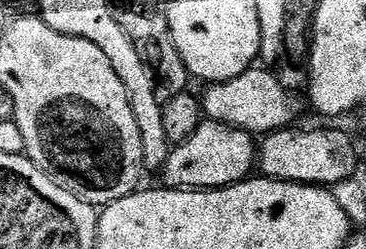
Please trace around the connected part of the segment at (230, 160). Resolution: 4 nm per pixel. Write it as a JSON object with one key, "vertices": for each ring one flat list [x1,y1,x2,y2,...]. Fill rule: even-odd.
{"vertices":[[206,119,187,138,187,142,176,145,165,159,165,167,160,169,164,187,182,190,212,190,215,188,229,188,238,184,240,180,250,179,257,163,258,145,249,133,231,128,226,124,219,124]]}

